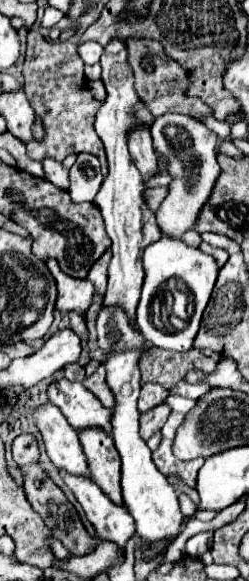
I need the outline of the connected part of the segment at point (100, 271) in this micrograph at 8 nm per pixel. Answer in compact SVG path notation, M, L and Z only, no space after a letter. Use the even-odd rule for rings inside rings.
M107 250L89 270L89 280L95 284L95 290L97 294L103 296L105 292L105 286L107 286L107 266L109 266L109 260L111 260L111 250Z

